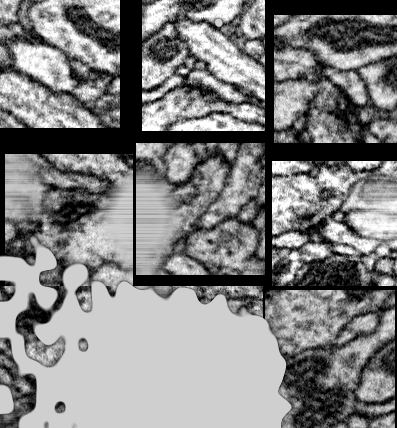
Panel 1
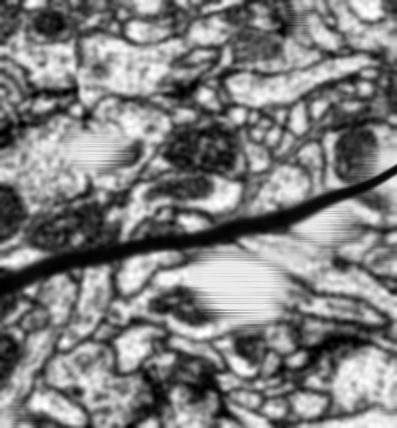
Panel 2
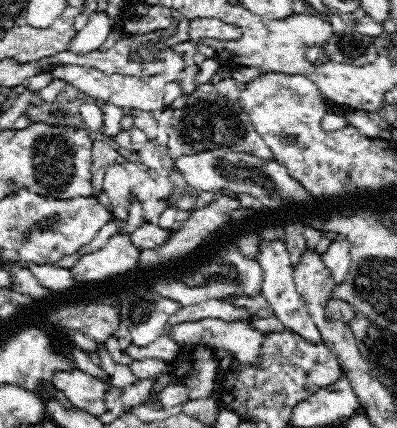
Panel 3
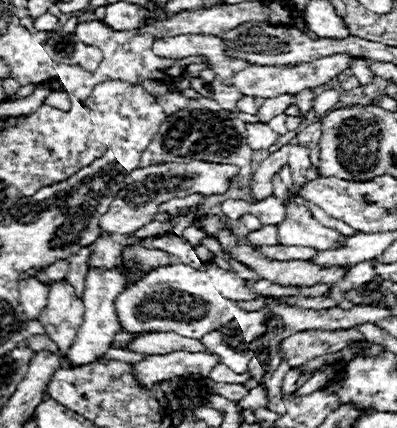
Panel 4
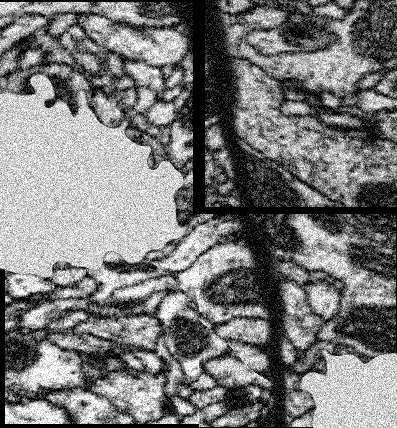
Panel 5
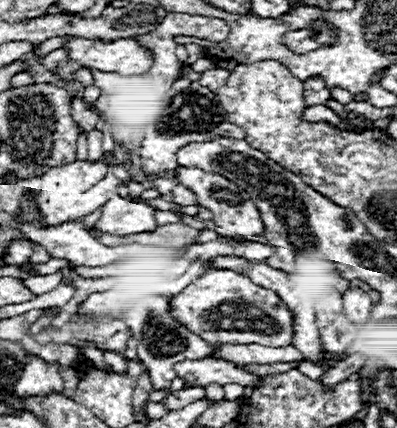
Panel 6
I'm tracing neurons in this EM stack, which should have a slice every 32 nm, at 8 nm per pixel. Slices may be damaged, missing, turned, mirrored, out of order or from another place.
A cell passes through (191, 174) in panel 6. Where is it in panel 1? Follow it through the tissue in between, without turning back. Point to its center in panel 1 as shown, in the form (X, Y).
(160, 54)

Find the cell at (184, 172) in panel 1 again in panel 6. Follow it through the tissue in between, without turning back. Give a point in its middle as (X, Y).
(358, 307)

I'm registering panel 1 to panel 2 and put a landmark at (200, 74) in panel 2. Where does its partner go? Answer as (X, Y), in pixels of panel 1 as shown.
(329, 211)

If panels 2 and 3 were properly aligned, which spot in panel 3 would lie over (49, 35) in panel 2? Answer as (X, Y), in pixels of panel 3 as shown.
(355, 58)

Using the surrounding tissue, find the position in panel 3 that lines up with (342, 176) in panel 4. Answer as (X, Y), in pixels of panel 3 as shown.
(69, 196)

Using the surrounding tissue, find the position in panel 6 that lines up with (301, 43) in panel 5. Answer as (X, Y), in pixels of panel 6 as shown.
(324, 39)

